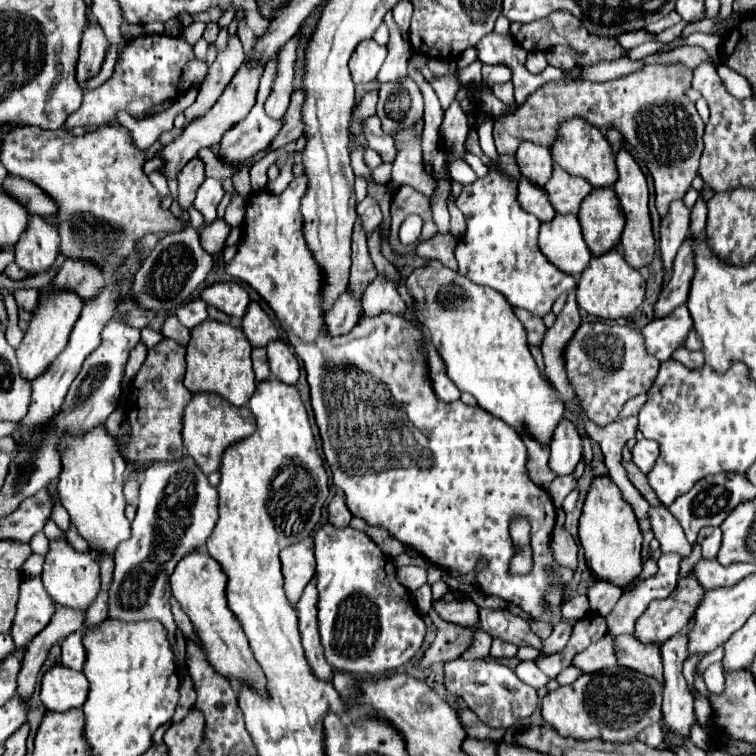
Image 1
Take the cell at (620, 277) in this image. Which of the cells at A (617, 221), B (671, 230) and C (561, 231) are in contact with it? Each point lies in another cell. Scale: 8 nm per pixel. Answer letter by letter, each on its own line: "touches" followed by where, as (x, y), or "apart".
A: touches (605, 252)
B: apart
C: touches (585, 267)

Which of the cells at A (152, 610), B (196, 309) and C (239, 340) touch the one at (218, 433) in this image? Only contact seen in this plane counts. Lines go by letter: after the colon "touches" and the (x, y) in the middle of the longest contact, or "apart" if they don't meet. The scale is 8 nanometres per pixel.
A: touches (196, 464)
B: apart
C: touches (220, 396)

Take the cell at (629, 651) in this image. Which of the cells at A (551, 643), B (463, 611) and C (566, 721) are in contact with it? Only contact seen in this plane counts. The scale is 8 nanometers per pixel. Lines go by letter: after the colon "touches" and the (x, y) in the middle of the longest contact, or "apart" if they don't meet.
A: apart
B: apart
C: touches (639, 671)

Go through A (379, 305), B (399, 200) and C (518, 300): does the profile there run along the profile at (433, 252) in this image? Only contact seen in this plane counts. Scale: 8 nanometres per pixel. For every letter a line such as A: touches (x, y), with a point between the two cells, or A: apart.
A: apart
B: touches (428, 238)
C: touches (454, 254)

